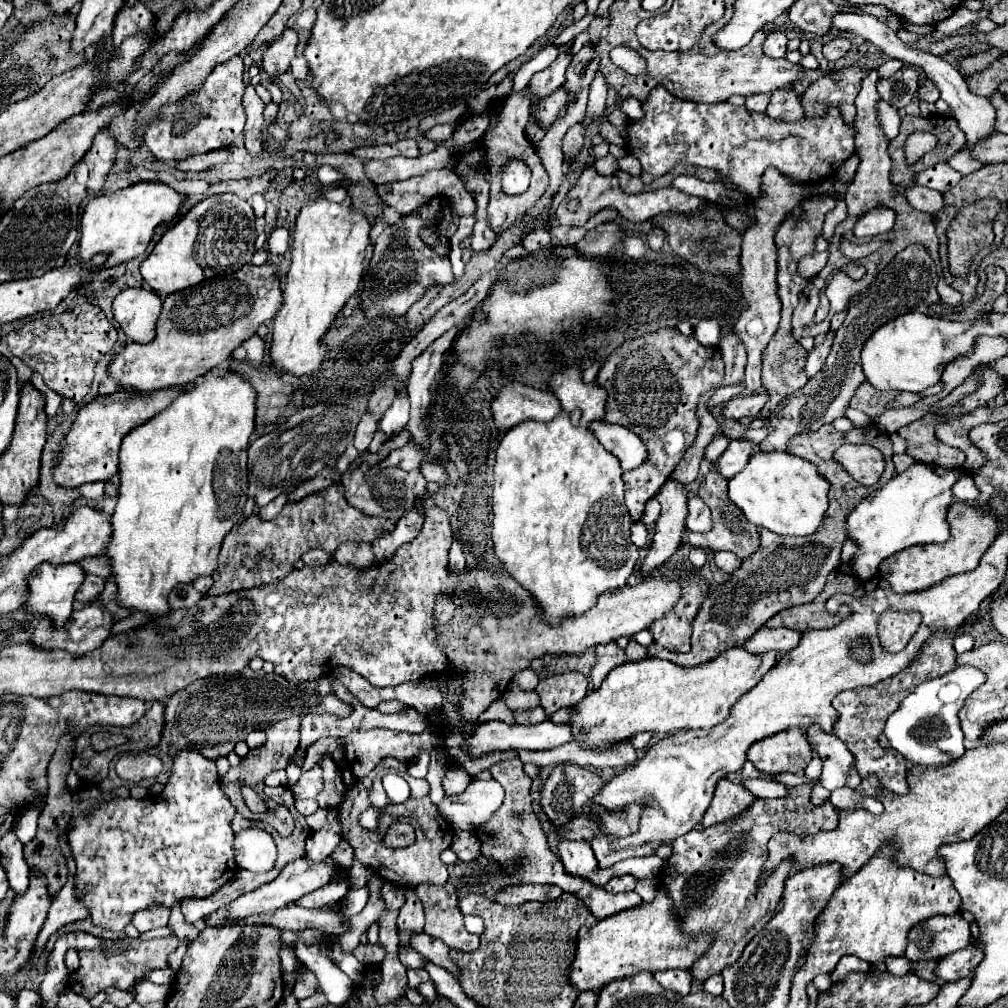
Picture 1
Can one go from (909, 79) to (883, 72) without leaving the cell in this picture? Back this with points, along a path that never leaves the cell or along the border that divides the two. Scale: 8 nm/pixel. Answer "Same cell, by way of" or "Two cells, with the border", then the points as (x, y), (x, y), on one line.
Two cells, with the border (879, 80), (891, 79), (900, 69), (903, 69), (903, 66), (905, 66)

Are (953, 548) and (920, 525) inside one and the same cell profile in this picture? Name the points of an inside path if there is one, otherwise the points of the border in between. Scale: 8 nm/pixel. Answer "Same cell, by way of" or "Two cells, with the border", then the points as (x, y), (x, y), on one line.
Two cells, with the border (878, 575), (880, 565), (886, 559), (893, 557), (905, 548), (930, 543), (945, 543), (950, 538), (950, 524), (947, 520), (947, 512), (953, 503)

